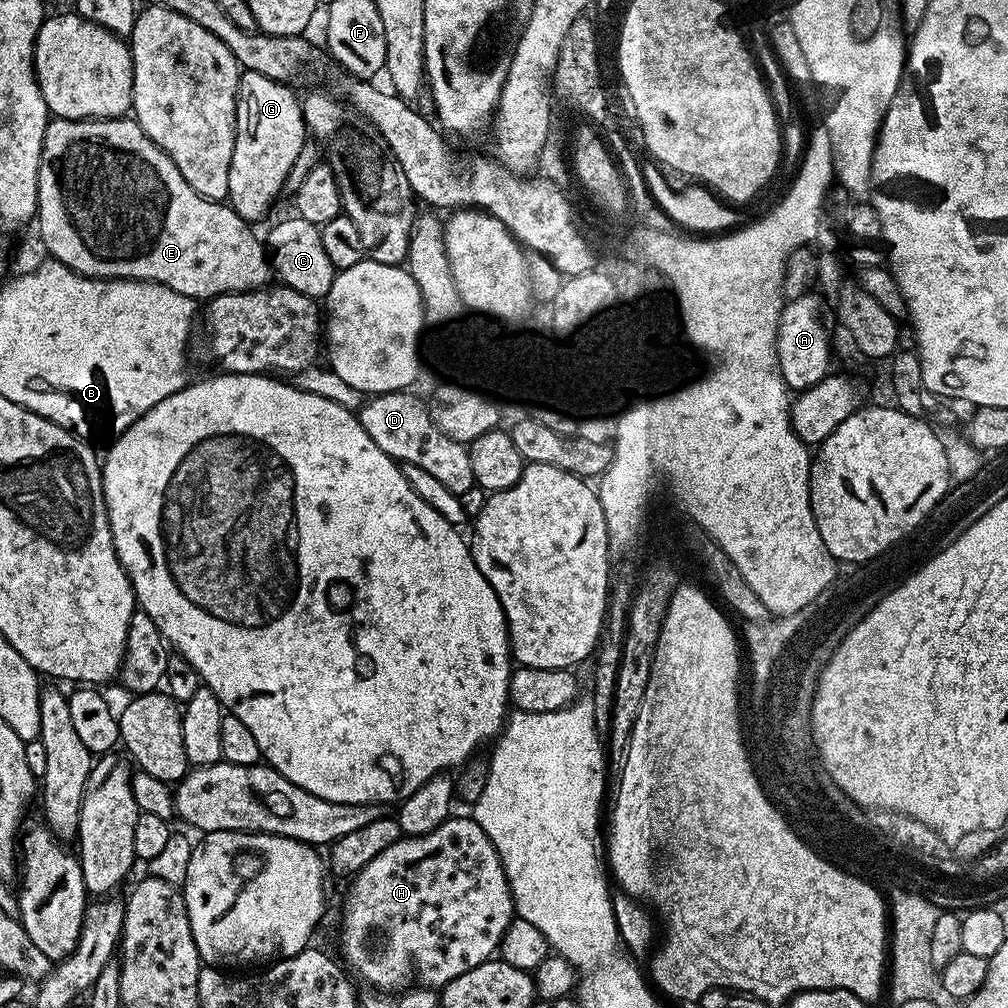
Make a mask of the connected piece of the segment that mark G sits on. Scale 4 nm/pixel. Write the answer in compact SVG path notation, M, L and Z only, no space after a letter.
M241 71L240 93L236 99L236 137L234 138L234 154L230 162L230 186L227 203L242 219L257 222L272 208L272 203L280 196L300 151L306 140L306 125L301 101L296 100L293 89L286 84L266 78L266 74L254 74Z

